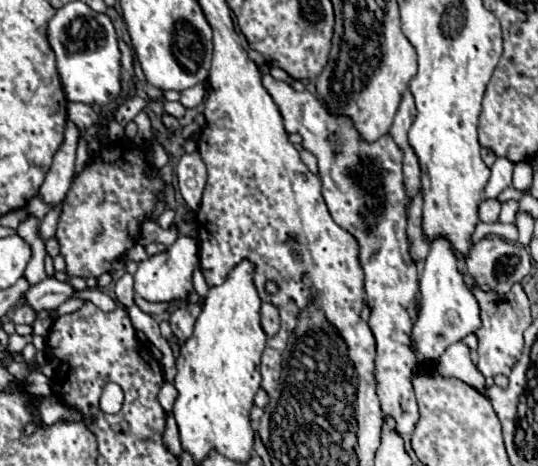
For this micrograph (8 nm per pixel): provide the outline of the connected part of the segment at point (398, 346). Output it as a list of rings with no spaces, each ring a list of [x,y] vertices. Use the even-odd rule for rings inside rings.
[[[271,74],[263,76],[263,86],[271,94],[273,102],[277,104],[283,120],[285,130],[289,134],[297,132],[303,138],[303,148],[315,154],[319,160],[319,178],[323,182],[323,198],[331,210],[333,220],[345,228],[349,234],[355,236],[359,242],[359,262],[365,270],[365,292],[367,292],[367,306],[371,308],[369,328],[377,342],[377,358],[375,358],[375,382],[377,382],[377,396],[381,402],[381,410],[385,418],[395,420],[397,434],[401,438],[411,438],[415,422],[419,420],[419,410],[411,386],[411,374],[415,366],[415,354],[411,350],[411,318],[409,318],[409,304],[415,302],[417,290],[419,290],[419,272],[417,264],[409,256],[409,242],[407,242],[407,208],[409,200],[403,190],[403,170],[401,160],[403,154],[393,142],[391,136],[383,136],[377,142],[365,142],[359,132],[353,128],[353,122],[347,116],[331,116],[319,98],[307,90],[297,92],[287,82],[279,84]]]

